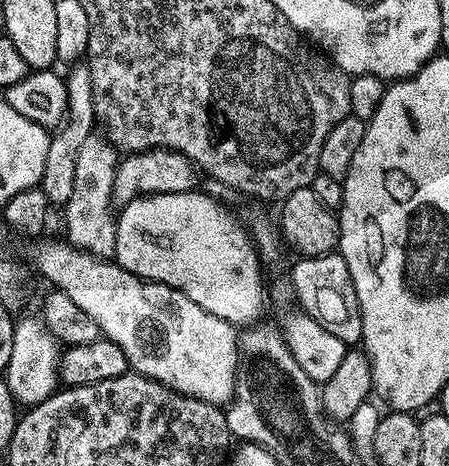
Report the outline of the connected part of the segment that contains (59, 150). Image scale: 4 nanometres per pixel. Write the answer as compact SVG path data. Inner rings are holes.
M78 62L67 72L70 73L65 73L64 76L68 96L66 117L50 137L48 158L44 158L44 174L40 178L42 192L54 206L65 206L68 198L72 198L72 189L76 178L76 154L80 154L80 146L84 146L85 140L89 136L95 135L96 132L90 65Z

